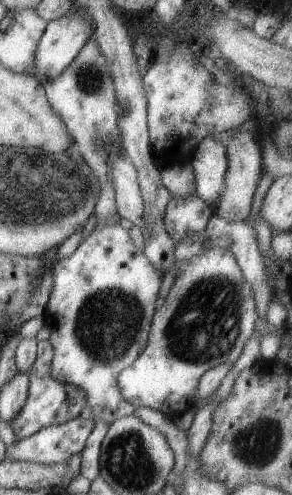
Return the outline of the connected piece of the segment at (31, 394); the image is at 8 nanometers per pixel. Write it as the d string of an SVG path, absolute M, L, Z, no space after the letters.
M48 339L38 341L37 357L29 371L29 390L26 404L22 404L22 408L18 410L16 418L10 422L12 430L14 430L19 439L32 436L41 428L61 425L75 419L87 404L86 392L84 390L54 378L52 375L53 360L54 348L52 343Z

